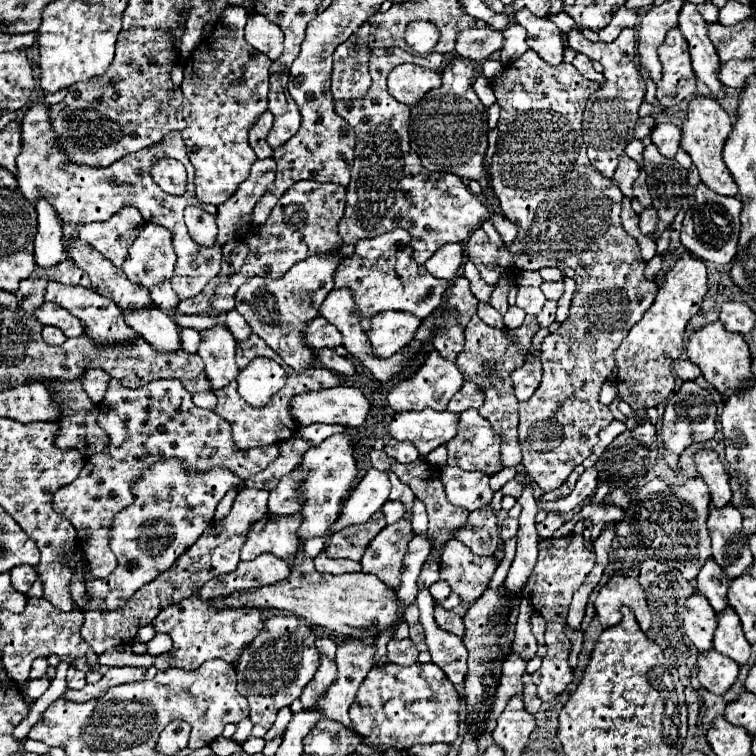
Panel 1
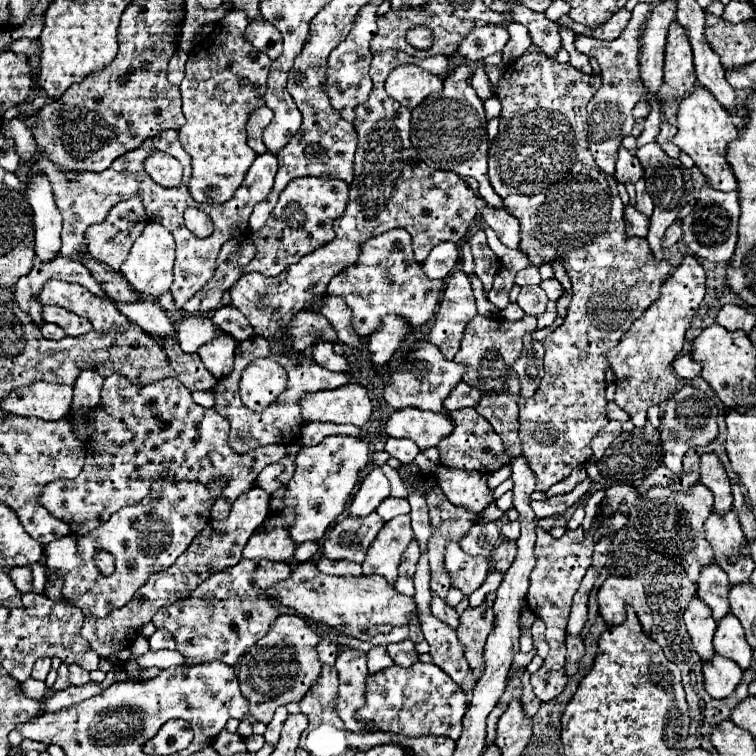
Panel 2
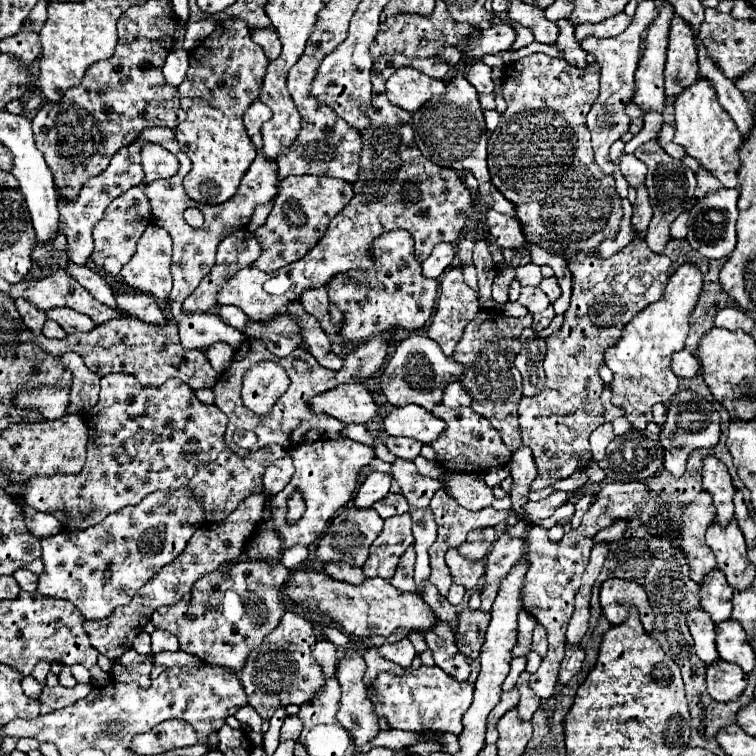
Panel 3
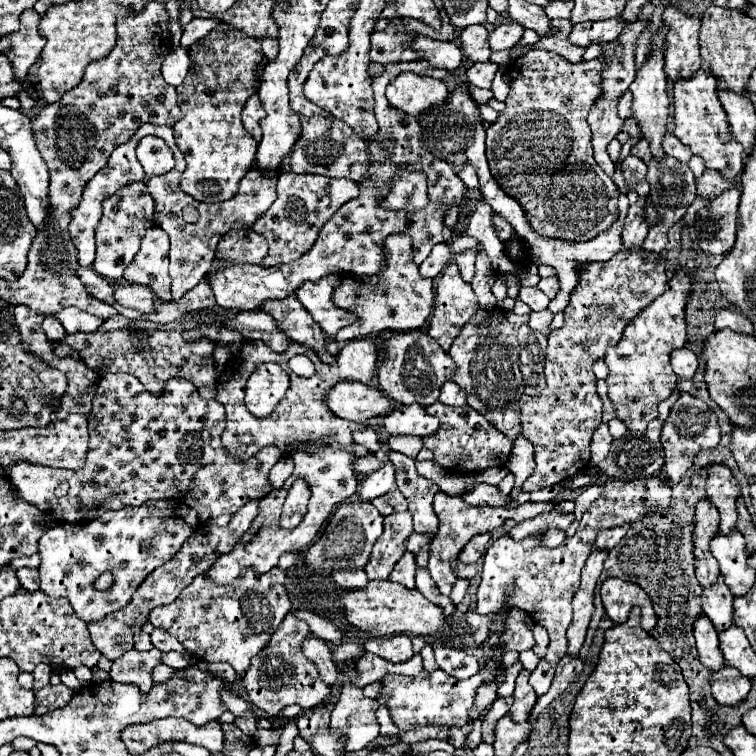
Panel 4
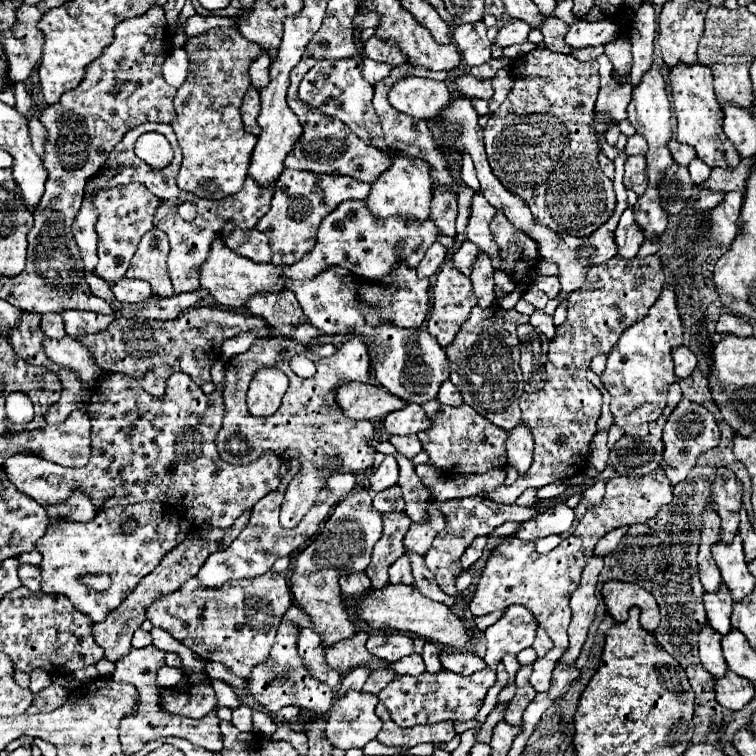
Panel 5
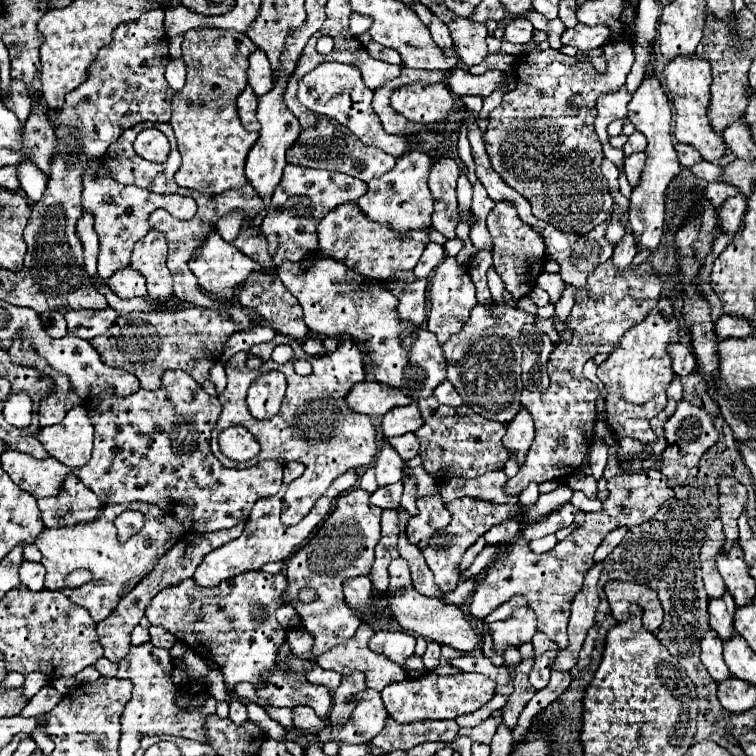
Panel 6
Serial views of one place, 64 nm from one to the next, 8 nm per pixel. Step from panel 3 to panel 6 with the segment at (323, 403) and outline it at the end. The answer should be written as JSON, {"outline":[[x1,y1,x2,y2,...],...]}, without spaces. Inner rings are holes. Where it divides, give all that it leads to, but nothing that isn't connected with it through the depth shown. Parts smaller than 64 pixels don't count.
{"outline":[[380,382,354,384,346,396,346,406,352,412,368,416,384,416,396,406,408,406,412,400,396,388,388,388]]}

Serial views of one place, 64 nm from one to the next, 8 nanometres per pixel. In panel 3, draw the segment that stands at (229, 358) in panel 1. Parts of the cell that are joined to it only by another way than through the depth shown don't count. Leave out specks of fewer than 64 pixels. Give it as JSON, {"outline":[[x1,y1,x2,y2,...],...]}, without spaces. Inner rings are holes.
{"outline":[[216,342,212,346,208,346,204,350,204,354,208,356,208,362,212,364,212,368,222,374,224,370,228,370,228,364,232,362,232,354,234,354,234,348,230,344,224,344,224,342]]}

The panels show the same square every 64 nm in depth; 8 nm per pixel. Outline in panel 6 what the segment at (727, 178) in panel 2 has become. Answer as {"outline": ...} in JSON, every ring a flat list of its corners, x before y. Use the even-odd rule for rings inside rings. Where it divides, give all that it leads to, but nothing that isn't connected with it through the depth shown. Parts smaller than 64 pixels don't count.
{"outline":[[678,56,664,68,664,80,666,80,666,88,670,92,672,106,674,106,674,112,676,112,676,126,674,126,676,128,674,130,676,140,678,142,688,142,690,146,694,146,706,162,712,162,712,164,718,164,718,166,732,164,732,160,736,160,736,156,732,156,732,152,728,152,728,146,724,144,724,138,712,130,710,120,708,120,708,104,712,100,712,94,710,94,710,84,712,84,710,64,706,60,700,60,700,58]]}

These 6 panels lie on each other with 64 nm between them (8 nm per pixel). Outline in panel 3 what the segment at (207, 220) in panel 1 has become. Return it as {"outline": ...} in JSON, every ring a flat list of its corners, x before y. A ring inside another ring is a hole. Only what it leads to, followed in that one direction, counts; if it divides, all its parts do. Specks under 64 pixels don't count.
{"outline":[[186,208,184,218,192,228,202,228,202,224,204,224,204,216,202,216,202,212,198,208]]}

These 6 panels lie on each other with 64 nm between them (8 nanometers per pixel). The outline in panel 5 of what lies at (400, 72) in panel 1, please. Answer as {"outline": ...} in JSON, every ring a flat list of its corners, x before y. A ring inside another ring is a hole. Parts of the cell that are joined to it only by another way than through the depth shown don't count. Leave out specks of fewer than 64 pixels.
{"outline":[[406,76,394,82,388,92,388,100,396,110,404,114,428,120,448,106,450,92,444,82]]}

